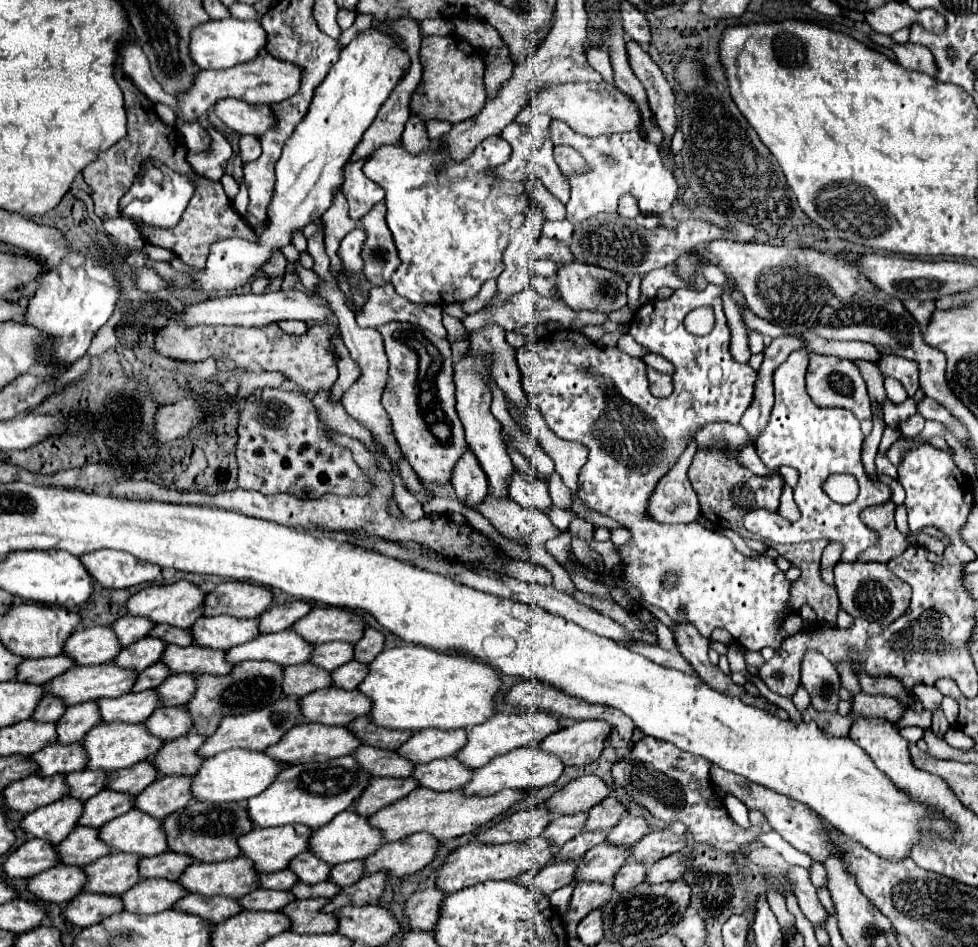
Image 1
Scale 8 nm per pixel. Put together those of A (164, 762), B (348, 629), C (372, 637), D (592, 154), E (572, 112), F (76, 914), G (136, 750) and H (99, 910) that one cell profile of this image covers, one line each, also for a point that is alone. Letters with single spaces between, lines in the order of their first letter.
A
B
C
D
E
F H
G

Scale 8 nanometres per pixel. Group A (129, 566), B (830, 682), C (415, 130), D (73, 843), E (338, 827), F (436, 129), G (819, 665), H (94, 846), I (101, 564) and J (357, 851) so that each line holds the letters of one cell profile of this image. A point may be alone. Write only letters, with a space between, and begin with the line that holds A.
A I
B G
C
D H
E J
F

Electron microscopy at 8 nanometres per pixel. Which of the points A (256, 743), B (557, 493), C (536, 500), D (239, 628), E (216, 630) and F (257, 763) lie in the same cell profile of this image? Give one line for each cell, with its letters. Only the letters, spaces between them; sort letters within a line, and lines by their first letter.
A
B
C
D E
F

